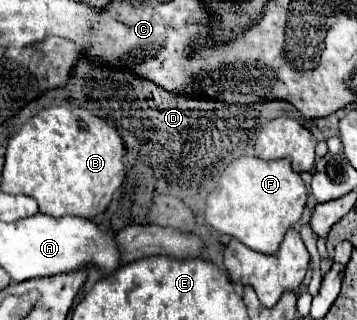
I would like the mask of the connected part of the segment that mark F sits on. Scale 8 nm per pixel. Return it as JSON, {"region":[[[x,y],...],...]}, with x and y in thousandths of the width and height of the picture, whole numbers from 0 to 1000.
{"region":[[[672,488],[655,506],[644,506],[627,538],[616,544],[605,581],[594,600],[577,613],[577,656],[571,656],[571,688],[611,725],[639,731],[695,775],[734,788],[734,794],[768,794],[801,731],[807,713],[818,713],[857,644],[857,581],[840,556],[835,538],[812,525],[812,500],[728,500],[717,488]]]}

